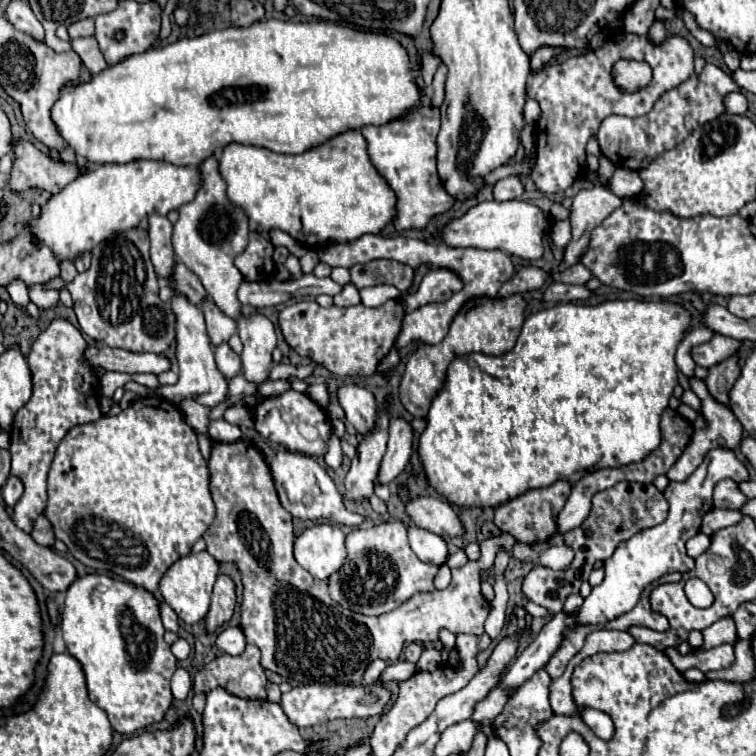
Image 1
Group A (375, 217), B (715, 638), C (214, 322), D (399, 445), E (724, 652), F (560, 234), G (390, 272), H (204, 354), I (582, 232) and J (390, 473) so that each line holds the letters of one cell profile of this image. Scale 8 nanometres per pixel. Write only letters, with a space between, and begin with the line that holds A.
A
B
C
D J
E
F
G
H
I

